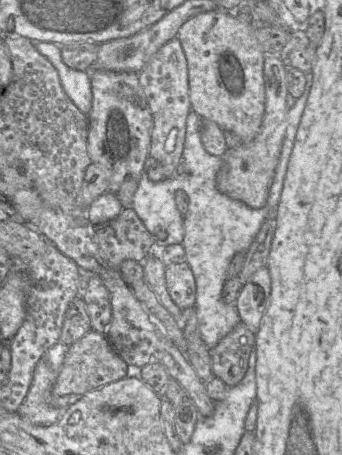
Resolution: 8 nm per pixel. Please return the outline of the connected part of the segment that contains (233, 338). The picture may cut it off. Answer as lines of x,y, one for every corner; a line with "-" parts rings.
239,322
220,342
210,349
211,369
227,387
237,385
248,369
249,357
256,344
256,332

